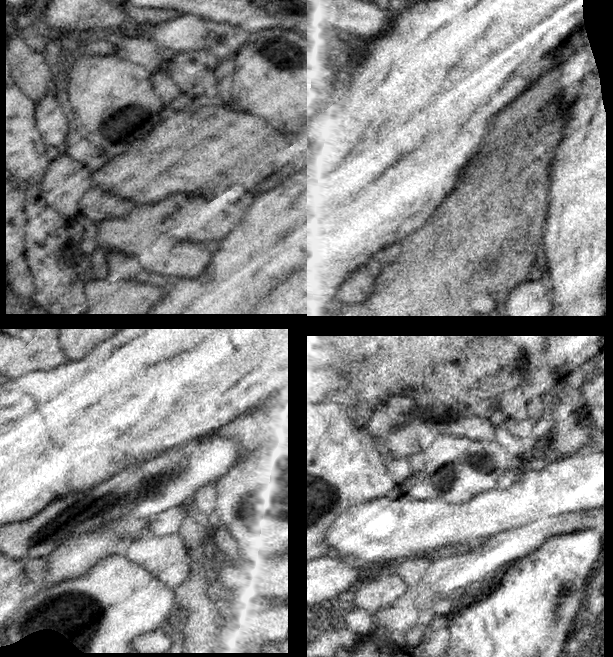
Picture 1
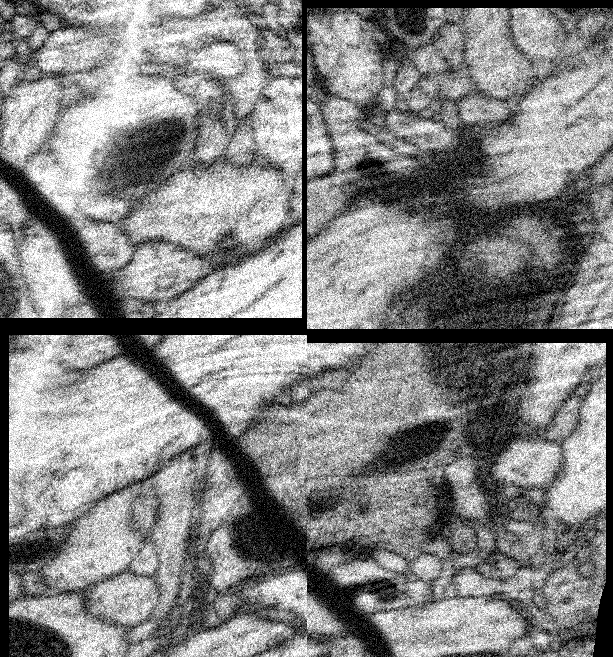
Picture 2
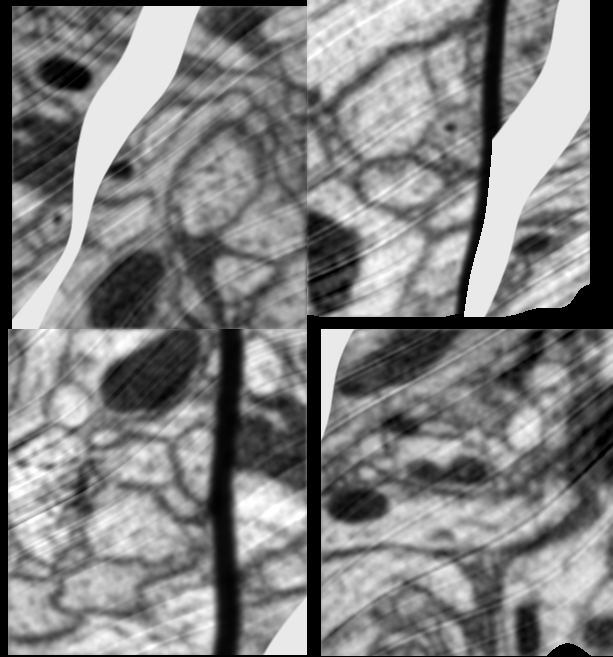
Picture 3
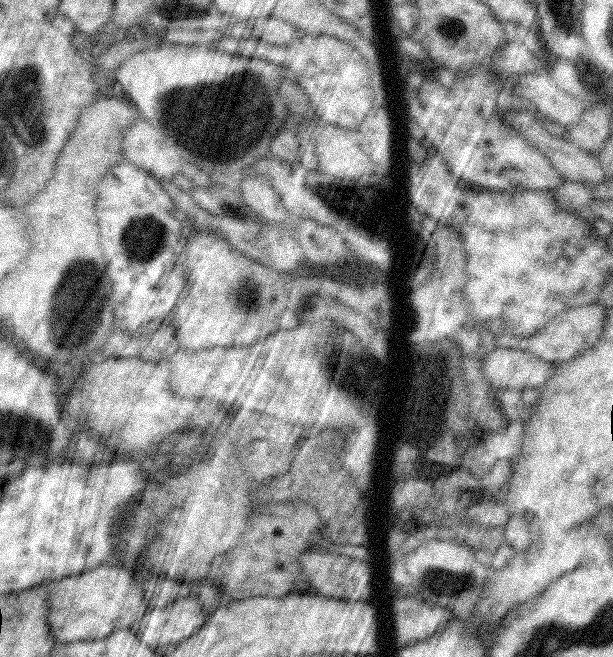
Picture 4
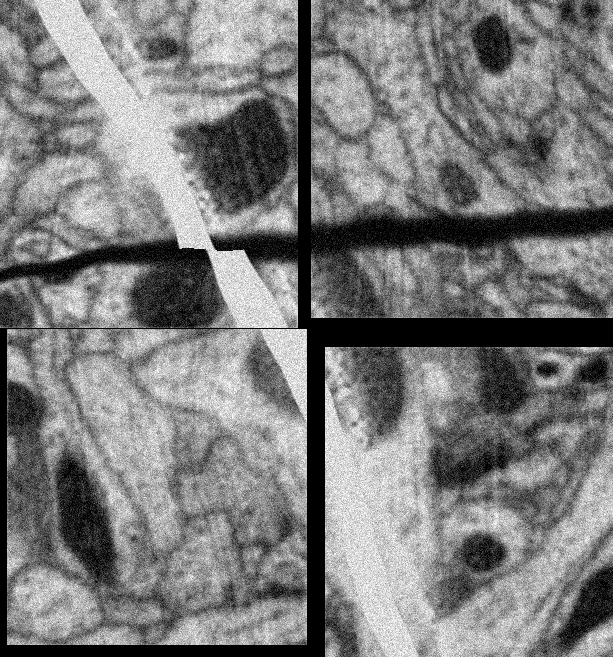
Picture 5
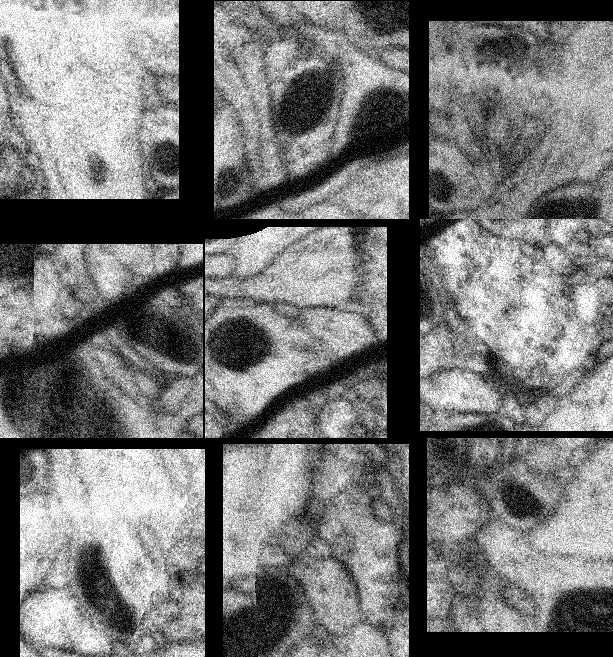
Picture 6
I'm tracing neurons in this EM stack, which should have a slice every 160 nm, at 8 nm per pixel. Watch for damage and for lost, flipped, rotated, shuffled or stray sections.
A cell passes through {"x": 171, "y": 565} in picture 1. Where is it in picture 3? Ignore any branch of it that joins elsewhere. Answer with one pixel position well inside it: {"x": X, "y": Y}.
{"x": 403, "y": 184}

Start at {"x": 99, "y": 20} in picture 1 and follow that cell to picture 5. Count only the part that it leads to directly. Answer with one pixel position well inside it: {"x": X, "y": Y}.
{"x": 69, "y": 80}

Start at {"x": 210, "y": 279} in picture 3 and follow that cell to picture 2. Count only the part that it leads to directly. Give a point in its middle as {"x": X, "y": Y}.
{"x": 525, "y": 462}

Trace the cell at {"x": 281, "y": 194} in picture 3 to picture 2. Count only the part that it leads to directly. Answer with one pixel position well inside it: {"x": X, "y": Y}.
{"x": 565, "y": 422}

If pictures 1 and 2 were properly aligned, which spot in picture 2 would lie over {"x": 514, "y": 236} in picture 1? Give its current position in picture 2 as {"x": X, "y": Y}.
{"x": 463, "y": 404}

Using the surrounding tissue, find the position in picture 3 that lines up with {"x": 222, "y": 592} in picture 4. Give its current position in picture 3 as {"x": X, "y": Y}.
{"x": 436, "y": 169}

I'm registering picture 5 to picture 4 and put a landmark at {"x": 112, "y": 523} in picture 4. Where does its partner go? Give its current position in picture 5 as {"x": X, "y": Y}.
{"x": 62, "y": 505}

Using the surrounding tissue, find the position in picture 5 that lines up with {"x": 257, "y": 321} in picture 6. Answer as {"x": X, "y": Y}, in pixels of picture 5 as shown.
{"x": 510, "y": 23}

